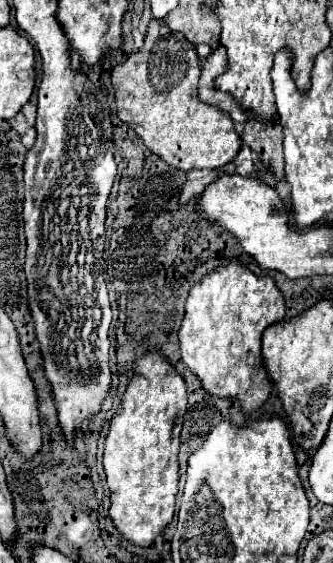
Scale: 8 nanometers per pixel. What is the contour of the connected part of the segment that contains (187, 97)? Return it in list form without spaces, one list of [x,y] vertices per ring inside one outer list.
[[[151,19],[145,35],[145,45],[133,53],[125,63],[119,63],[111,71],[111,83],[117,99],[117,115],[123,123],[127,123],[135,133],[145,141],[145,145],[159,155],[165,163],[175,169],[191,171],[191,169],[221,169],[231,163],[241,149],[241,139],[235,133],[235,125],[227,113],[223,113],[217,105],[203,105],[199,101],[199,73],[201,63],[195,51],[195,45],[187,41],[181,33],[171,31],[169,27],[161,27],[157,19]]]

